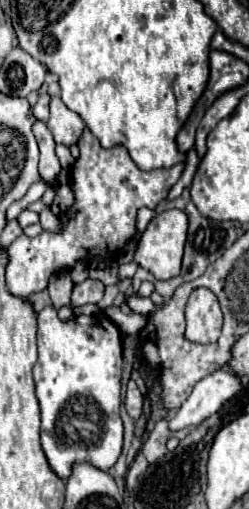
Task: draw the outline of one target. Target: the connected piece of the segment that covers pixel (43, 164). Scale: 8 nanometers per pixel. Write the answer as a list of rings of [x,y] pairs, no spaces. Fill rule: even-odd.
[[[36,121],[34,123],[34,135],[38,139],[38,145],[40,145],[40,175],[42,175],[42,181],[48,183],[48,185],[54,185],[58,187],[60,185],[60,163],[58,163],[58,157],[54,153],[54,139],[52,139],[52,133],[50,129],[46,127],[44,121]]]

